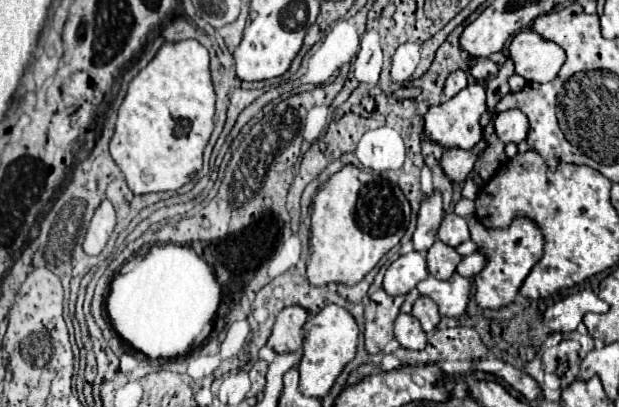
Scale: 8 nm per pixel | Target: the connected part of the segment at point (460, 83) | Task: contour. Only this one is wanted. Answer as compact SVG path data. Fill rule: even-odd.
M457 70L453 72L447 82L445 82L445 90L443 90L443 96L445 98L453 98L459 90L463 90L467 86L467 74L463 70Z

